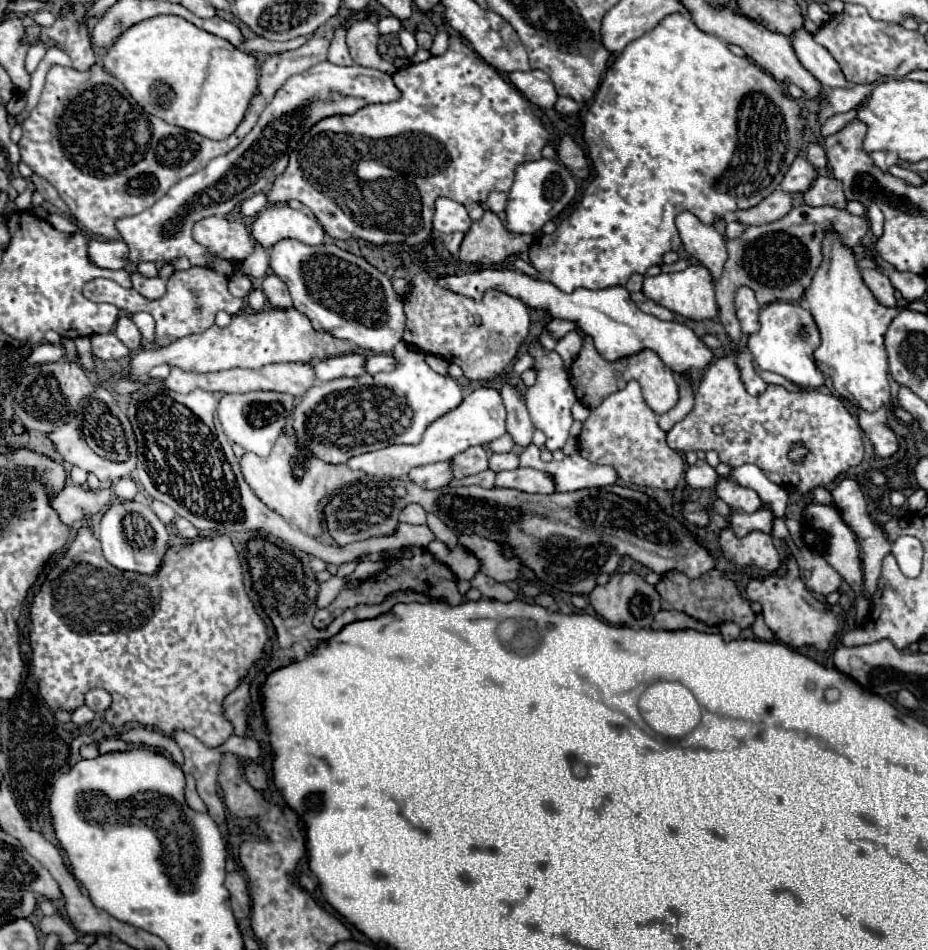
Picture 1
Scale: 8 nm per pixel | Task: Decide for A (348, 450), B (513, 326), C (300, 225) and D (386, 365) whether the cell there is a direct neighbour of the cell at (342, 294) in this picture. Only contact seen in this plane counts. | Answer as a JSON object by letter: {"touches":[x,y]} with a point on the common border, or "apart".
{"A":{"touches":[395,344]},"B":{"touches":[404,318]},"C":{"touches":[298,240]},"D":{"touches":[377,352]}}

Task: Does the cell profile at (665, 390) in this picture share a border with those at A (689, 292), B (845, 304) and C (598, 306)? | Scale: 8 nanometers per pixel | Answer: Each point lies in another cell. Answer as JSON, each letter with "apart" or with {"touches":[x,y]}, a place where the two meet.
{"A":"apart","B":"apart","C":{"touches":[631,355]}}

